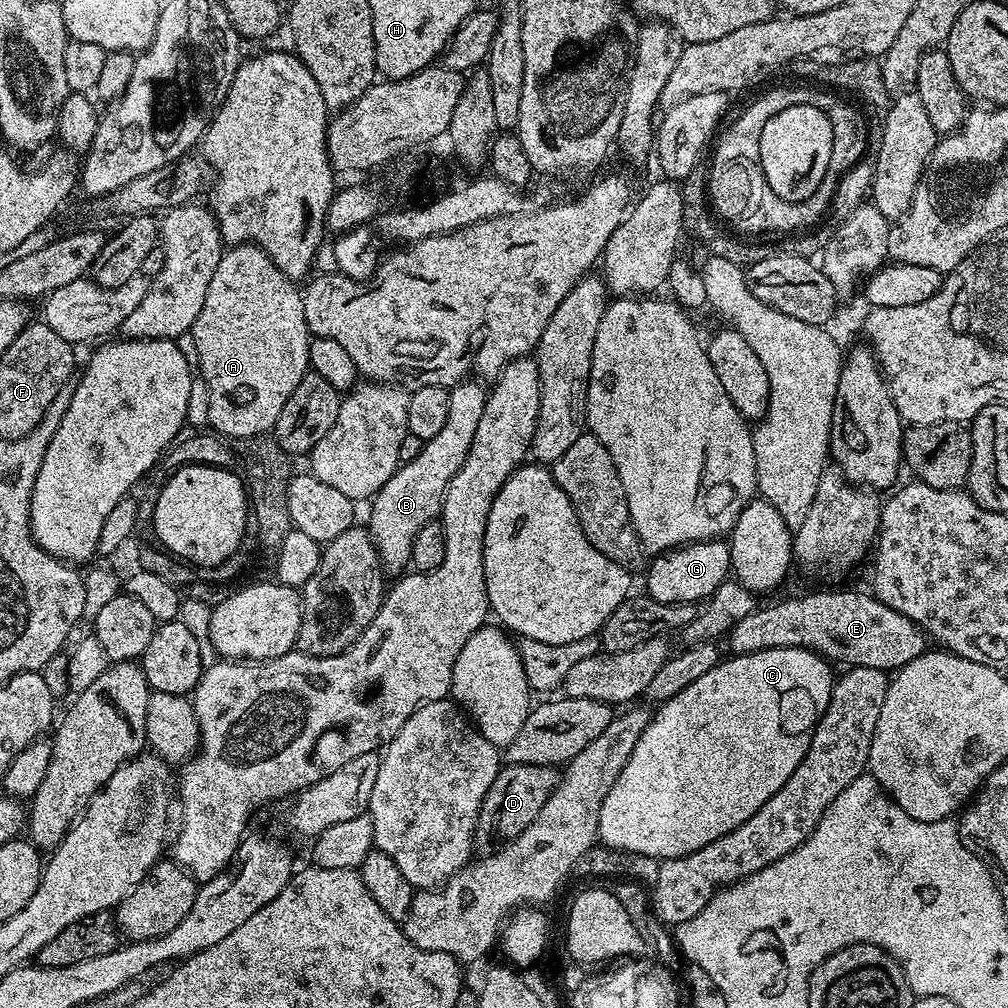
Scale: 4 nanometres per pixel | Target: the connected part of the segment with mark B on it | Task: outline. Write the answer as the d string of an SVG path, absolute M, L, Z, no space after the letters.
M468 378L447 389L449 413L439 421L440 429L425 439L422 454L418 454L414 462L401 464L390 482L386 482L386 486L371 497L372 509L368 512L366 527L380 555L380 563L389 573L403 573L411 565L414 537L422 526L439 517L450 478L462 470L462 462L466 462L466 454L470 454L474 433L478 430L478 421L482 418L488 397L486 388L475 382L480 383Z

